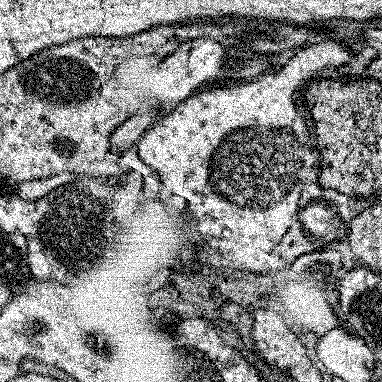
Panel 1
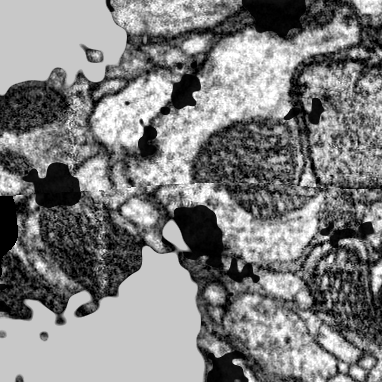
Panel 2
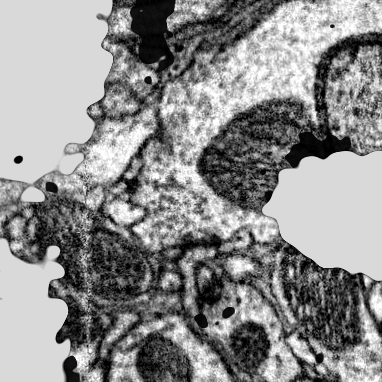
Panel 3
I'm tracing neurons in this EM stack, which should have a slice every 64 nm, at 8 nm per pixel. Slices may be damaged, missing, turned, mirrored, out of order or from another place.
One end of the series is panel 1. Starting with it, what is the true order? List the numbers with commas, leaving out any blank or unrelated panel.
1, 2, 3

